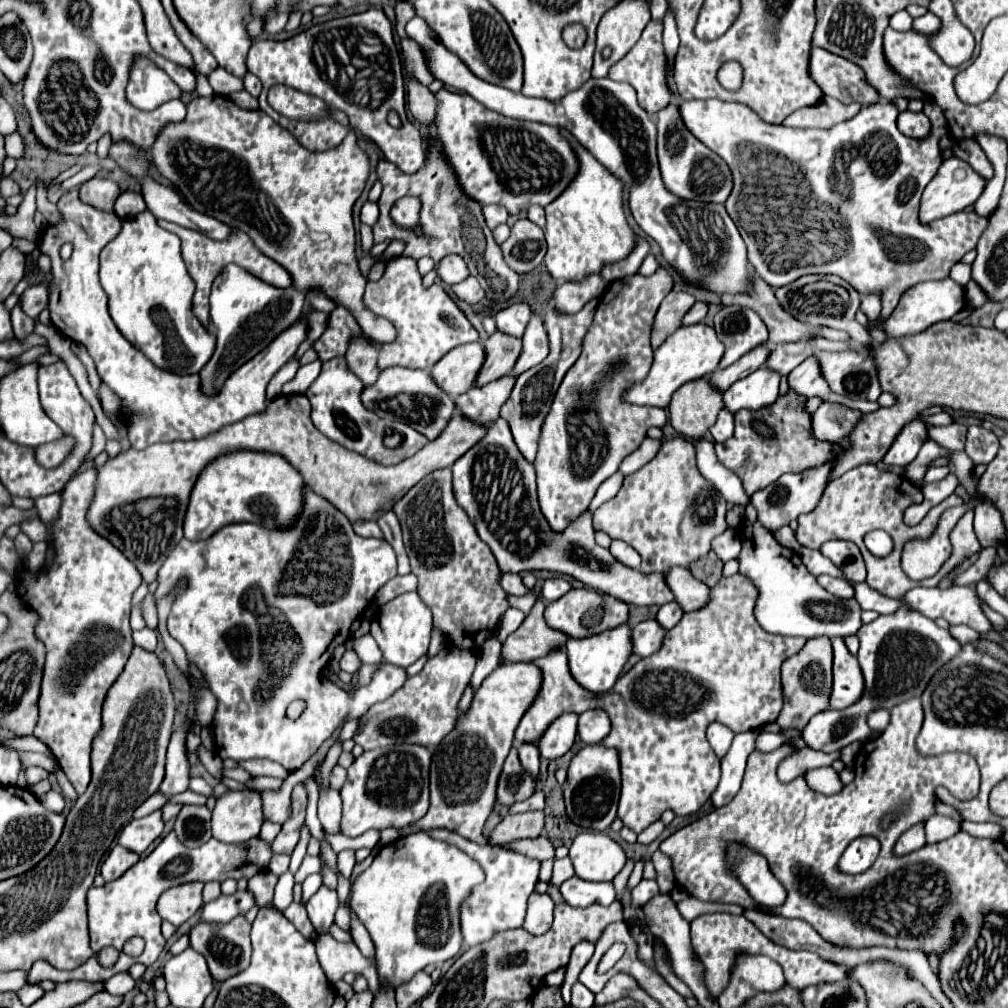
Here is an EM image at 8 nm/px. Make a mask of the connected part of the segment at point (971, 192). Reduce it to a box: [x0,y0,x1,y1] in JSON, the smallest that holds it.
[919,157,985,223]

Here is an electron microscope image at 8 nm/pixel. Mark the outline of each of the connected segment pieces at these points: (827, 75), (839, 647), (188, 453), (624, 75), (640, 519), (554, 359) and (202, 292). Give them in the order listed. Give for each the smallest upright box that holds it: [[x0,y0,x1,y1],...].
[[809,47,879,107],[829,637,863,709],[89,393,487,583],[611,21,669,115],[593,435,727,573],[501,297,597,463],[157,221,293,329]]

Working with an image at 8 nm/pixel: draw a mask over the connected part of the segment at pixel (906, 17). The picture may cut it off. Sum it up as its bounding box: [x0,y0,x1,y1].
[891,10,913,31]

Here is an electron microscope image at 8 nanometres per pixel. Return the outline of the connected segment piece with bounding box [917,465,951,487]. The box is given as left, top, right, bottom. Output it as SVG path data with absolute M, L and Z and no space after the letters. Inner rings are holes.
M931 467L927 473L925 473L925 477L923 477L923 481L921 483L917 483L919 487L923 487L923 485L927 485L927 483L935 483L935 481L943 481L947 475L951 473L951 467Z

